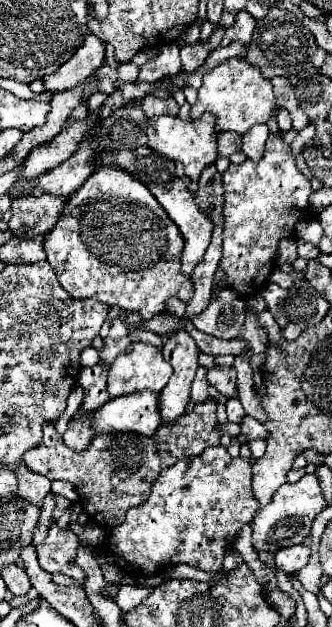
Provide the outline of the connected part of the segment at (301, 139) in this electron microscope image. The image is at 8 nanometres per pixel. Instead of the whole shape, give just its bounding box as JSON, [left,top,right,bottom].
[290,122,316,156]

